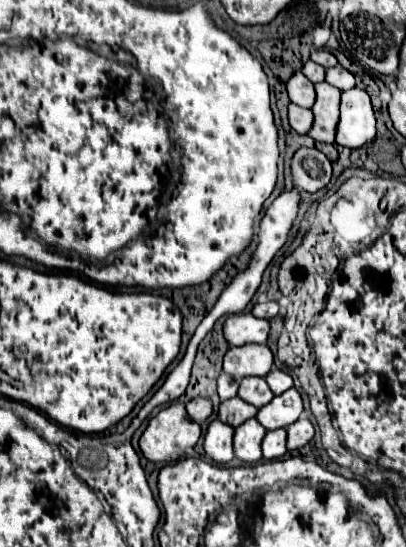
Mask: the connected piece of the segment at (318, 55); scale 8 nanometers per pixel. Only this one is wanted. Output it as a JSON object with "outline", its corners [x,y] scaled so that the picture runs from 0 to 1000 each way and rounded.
{"outline":[[[768,91],[768,102],[764,106],[773,113],[783,113],[788,121],[798,121],[798,124],[818,124],[818,121],[833,117],[828,102],[818,95],[808,95],[808,91]]]}

